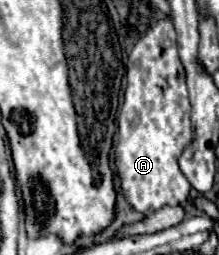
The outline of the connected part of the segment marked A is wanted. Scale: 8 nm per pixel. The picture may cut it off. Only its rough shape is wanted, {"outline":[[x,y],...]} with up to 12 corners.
{"outline":[[169,17],[125,63],[116,124],[135,211],[183,205],[191,105]]}

